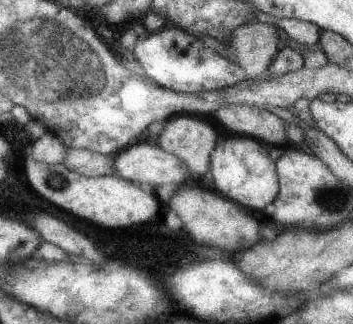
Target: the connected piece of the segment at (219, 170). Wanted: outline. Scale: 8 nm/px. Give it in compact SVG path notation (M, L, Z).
M244 135L232 136L224 142L216 143L209 156L208 174L216 192L250 210L270 205L276 198L279 182L275 163L268 152L268 146Z

